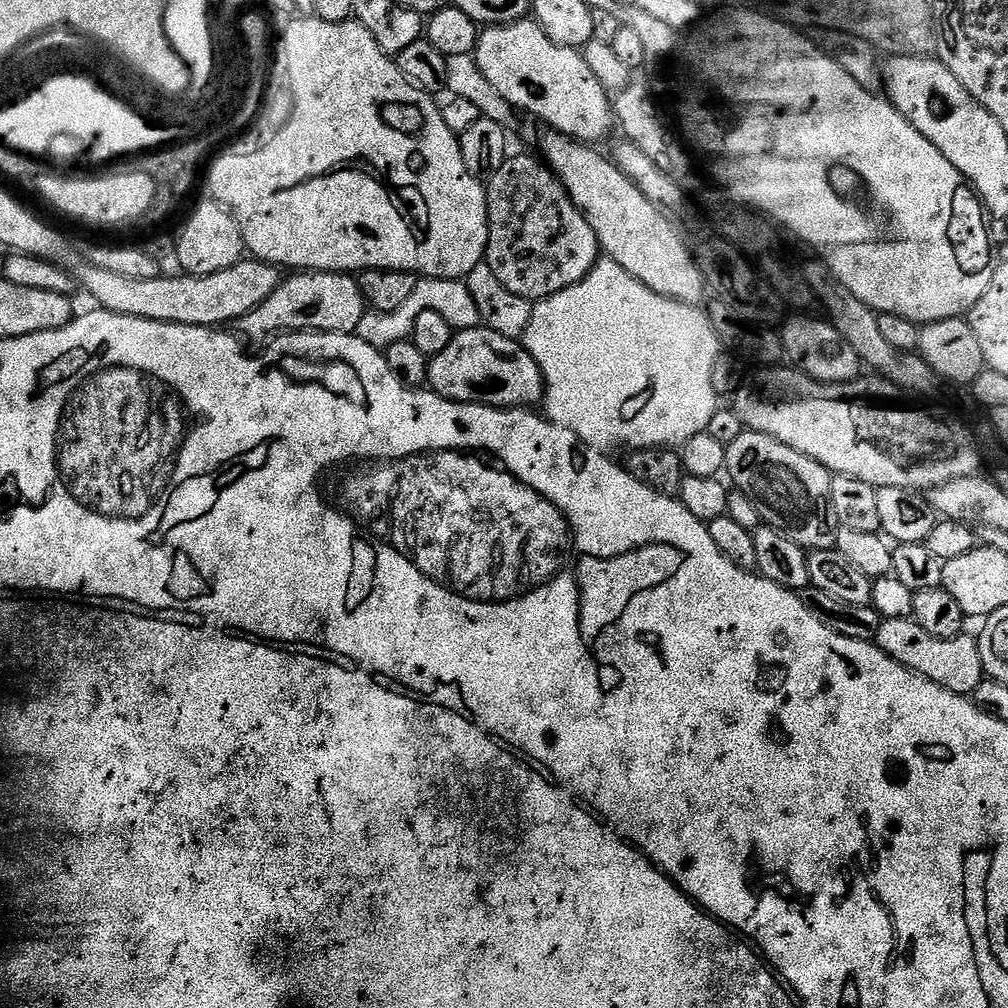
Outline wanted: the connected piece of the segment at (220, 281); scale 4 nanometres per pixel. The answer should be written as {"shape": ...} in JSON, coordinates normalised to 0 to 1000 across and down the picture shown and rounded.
{"shape":[[[240,256],[232,264],[216,272],[203,274],[166,274],[138,278],[125,276],[125,272],[113,272],[101,268],[89,260],[82,260],[73,266],[73,273],[80,287],[84,286],[98,305],[105,310],[116,310],[122,313],[132,313],[166,321],[184,321],[197,325],[214,325],[236,319],[248,308],[260,304],[268,292],[280,281],[279,267],[253,256]]]}

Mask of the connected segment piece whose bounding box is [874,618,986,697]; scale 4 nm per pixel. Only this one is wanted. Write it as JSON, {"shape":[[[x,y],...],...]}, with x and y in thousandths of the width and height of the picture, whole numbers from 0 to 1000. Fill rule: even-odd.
{"shape":[[[904,613],[874,614],[867,638],[887,657],[899,661],[904,667],[923,673],[931,681],[942,685],[948,690],[963,691],[964,687],[978,674],[974,661],[972,636],[967,630],[957,629],[950,633],[926,633],[919,629]]]}

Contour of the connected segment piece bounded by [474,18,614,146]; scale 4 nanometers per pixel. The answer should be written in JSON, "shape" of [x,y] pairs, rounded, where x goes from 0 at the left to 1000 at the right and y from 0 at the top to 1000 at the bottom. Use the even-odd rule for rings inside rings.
{"shape":[[[521,18],[511,24],[494,24],[484,26],[476,33],[476,40],[472,44],[470,53],[478,73],[482,73],[484,80],[490,84],[490,89],[502,97],[509,107],[517,112],[525,111],[533,115],[547,130],[557,131],[560,135],[566,135],[572,141],[584,145],[590,144],[590,139],[599,139],[609,131],[609,116],[607,114],[607,99],[605,92],[589,77],[585,65],[581,65],[578,55],[572,49],[554,46],[537,30],[531,19]]]}

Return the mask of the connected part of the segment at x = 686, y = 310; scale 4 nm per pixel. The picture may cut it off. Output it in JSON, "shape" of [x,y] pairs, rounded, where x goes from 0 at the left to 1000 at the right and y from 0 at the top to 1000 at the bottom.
{"shape":[[[602,256],[592,258],[585,268],[585,272],[581,272],[581,276],[577,276],[577,280],[573,280],[546,296],[531,299],[526,312],[526,323],[522,323],[518,340],[538,367],[538,375],[540,376],[538,405],[541,405],[539,408],[542,410],[543,416],[547,417],[549,421],[565,427],[576,441],[584,444],[592,446],[665,444],[671,446],[678,442],[682,437],[688,435],[688,431],[701,429],[704,415],[708,415],[710,410],[712,394],[704,375],[708,372],[708,359],[712,359],[712,355],[716,351],[716,342],[713,331],[706,325],[706,317],[701,309],[689,302],[661,296],[657,292],[645,288],[645,284],[641,284],[637,280],[633,280],[633,276],[621,272],[621,268],[617,268],[617,264],[613,264],[613,260],[608,258]]]}

